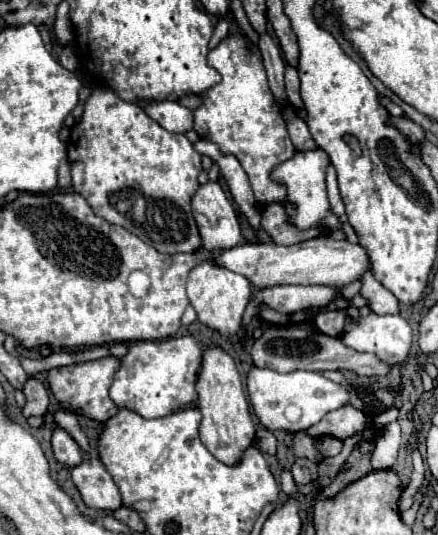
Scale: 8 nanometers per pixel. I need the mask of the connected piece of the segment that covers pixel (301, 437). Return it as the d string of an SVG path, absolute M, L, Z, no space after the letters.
M296 432L292 438L292 452L296 458L308 458L312 462L322 462L322 452L316 448L316 442L306 432Z

